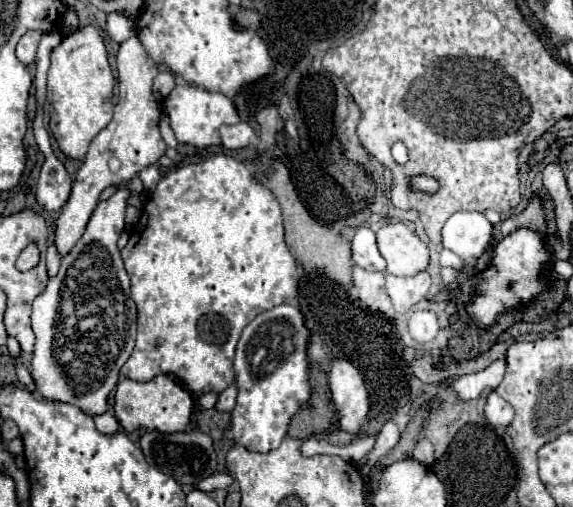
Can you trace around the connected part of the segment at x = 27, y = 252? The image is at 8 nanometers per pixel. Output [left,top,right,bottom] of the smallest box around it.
[17,245,39,271]

